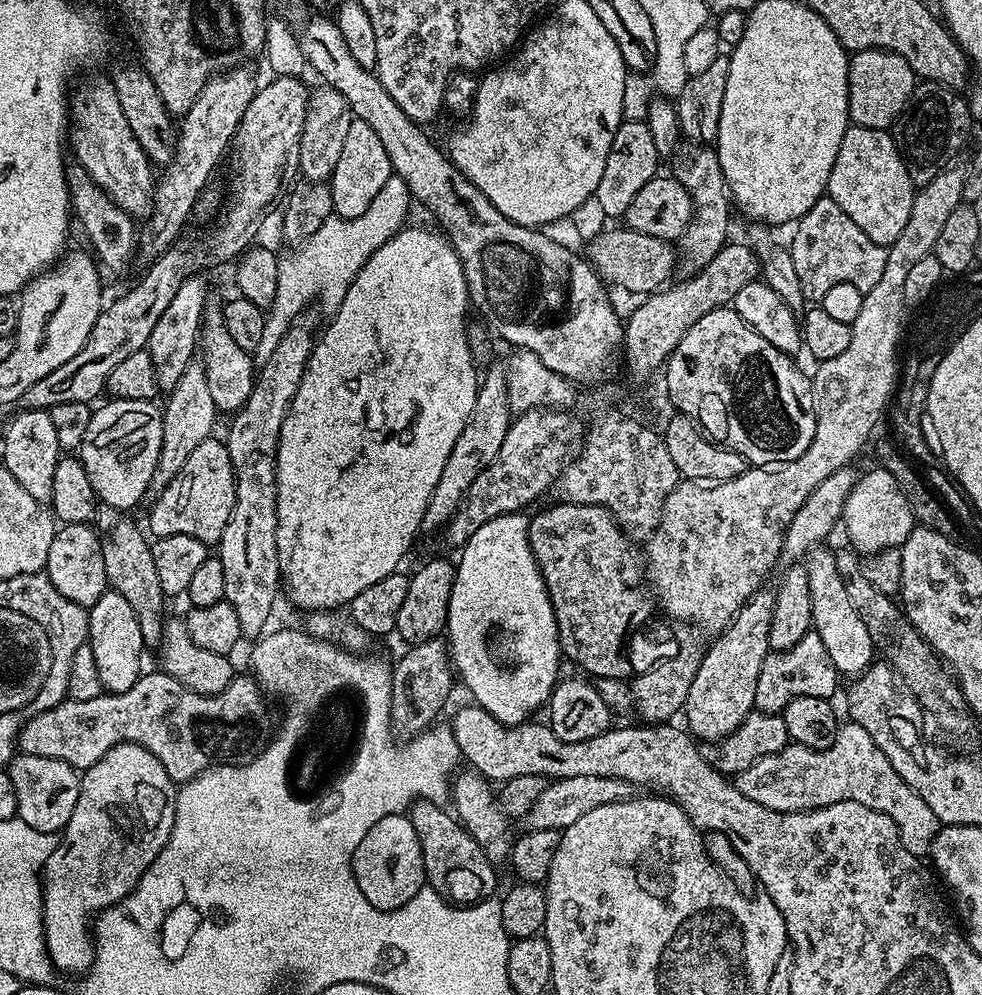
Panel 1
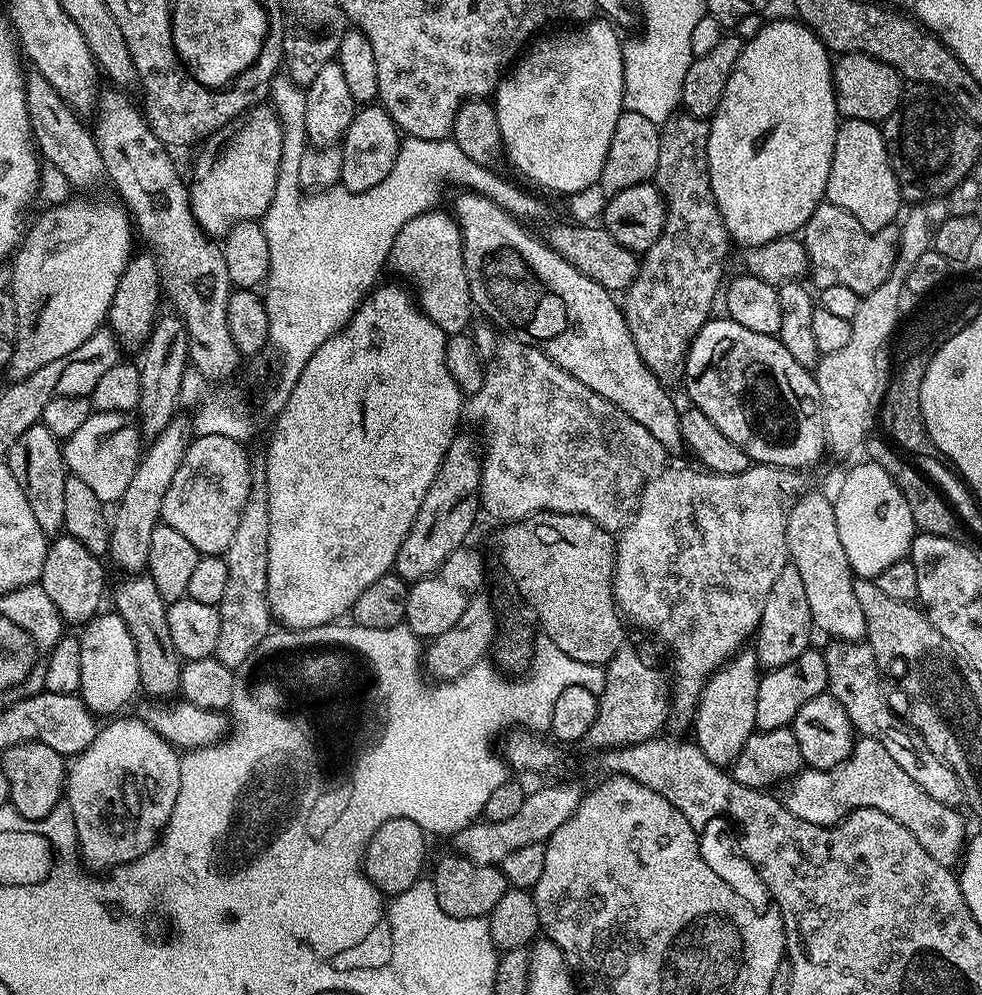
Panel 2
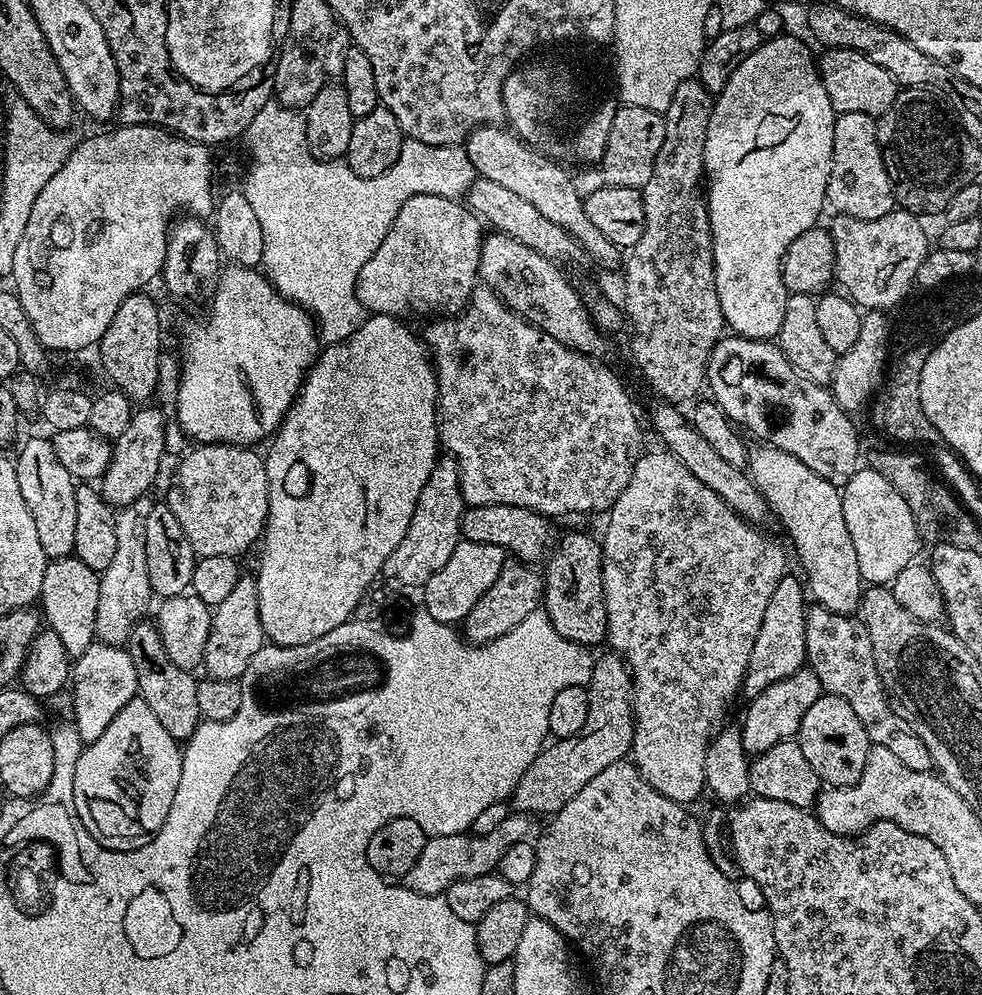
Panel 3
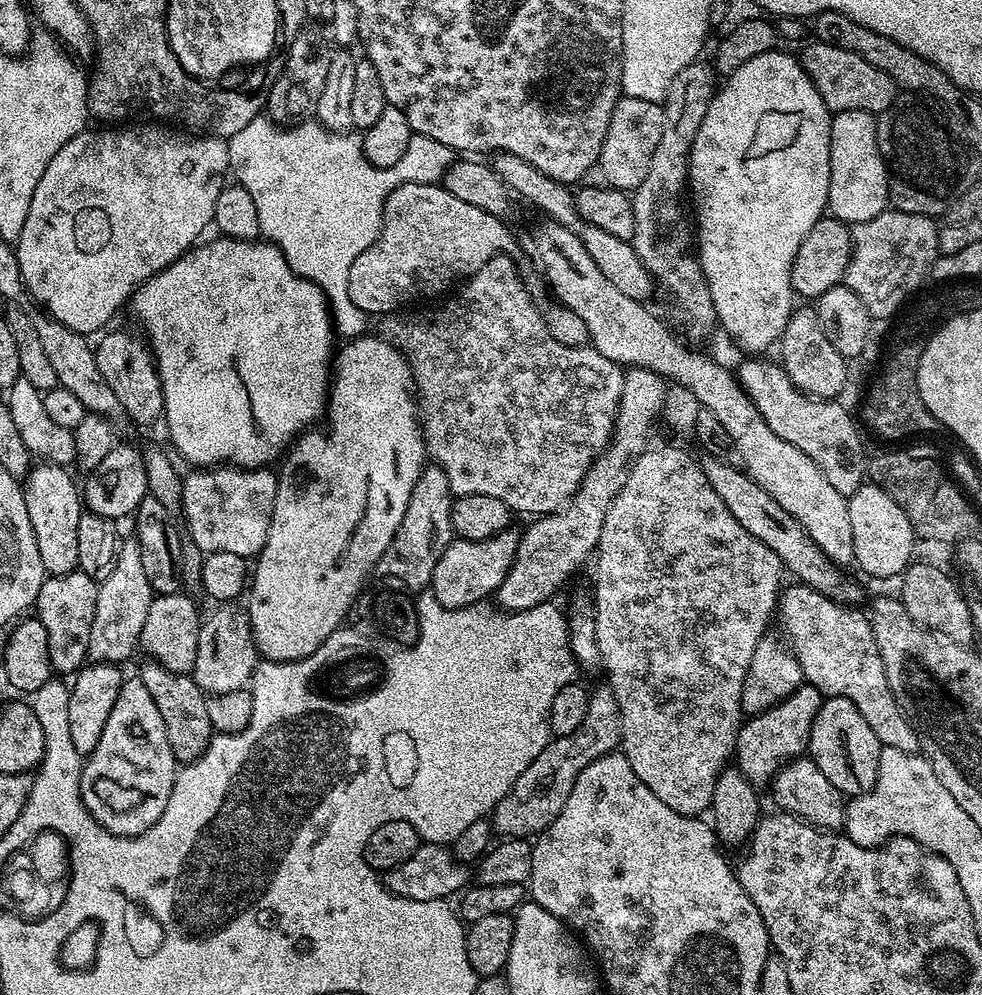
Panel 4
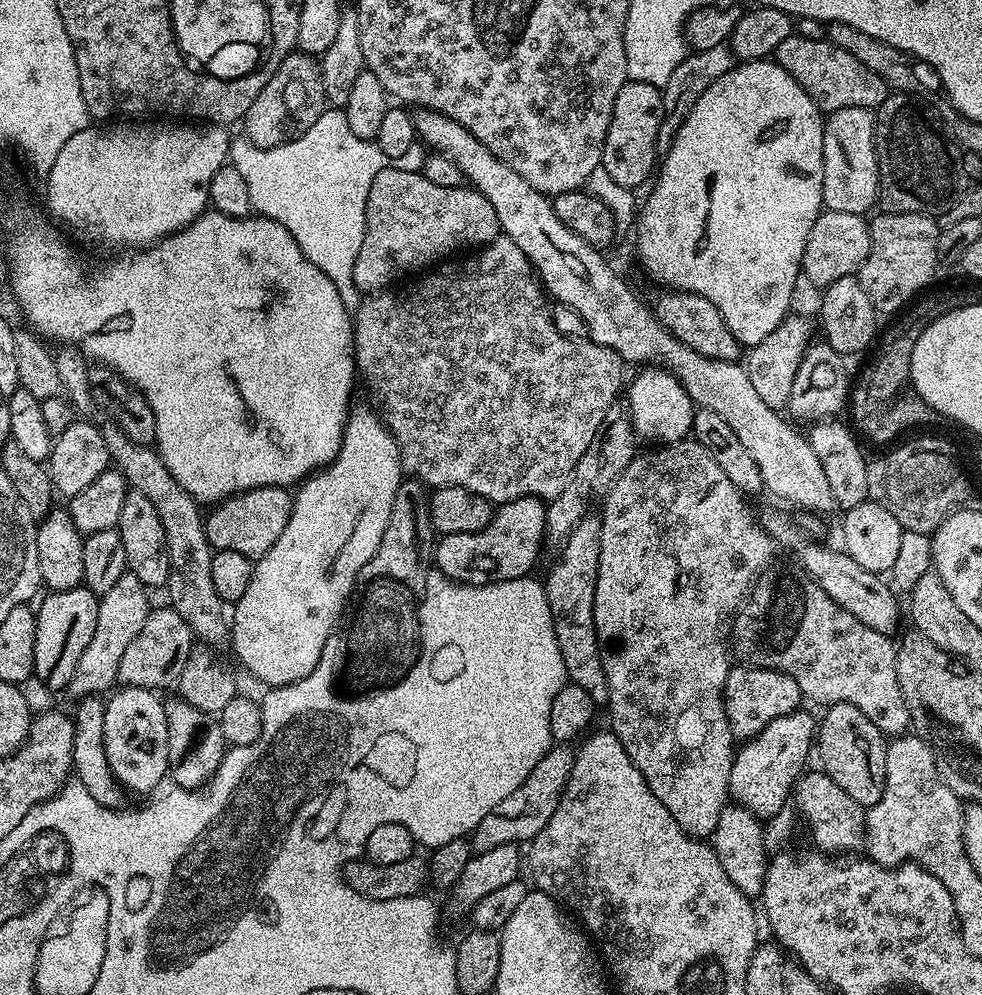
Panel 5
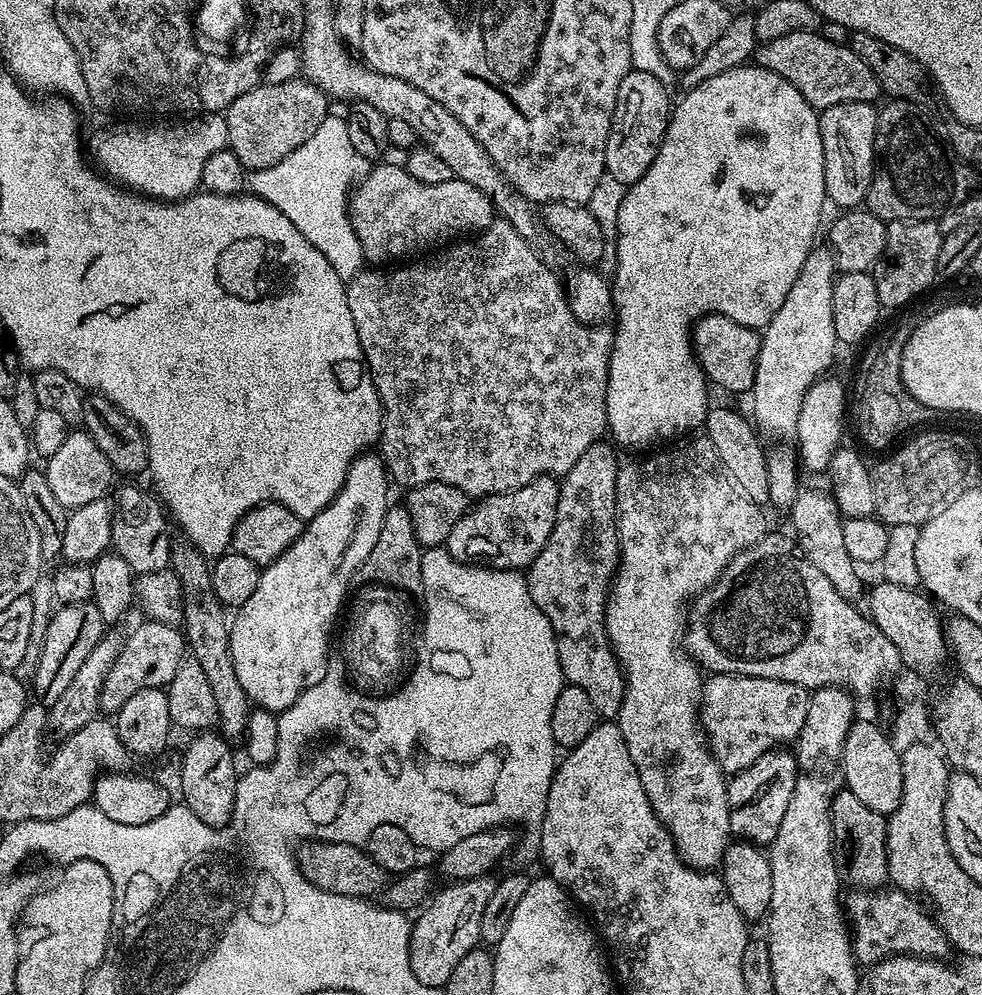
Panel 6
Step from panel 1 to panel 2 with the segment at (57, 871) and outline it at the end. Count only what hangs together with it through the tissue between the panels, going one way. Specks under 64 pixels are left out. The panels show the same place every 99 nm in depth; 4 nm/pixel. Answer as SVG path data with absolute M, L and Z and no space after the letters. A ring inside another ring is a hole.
M124 718L113 719L108 722L113 724L105 728L103 725L94 742L71 761L66 772L66 803L74 814L78 852L83 863L92 870L118 868L149 852L168 825L178 798L181 753L167 744L143 718L120 719Z

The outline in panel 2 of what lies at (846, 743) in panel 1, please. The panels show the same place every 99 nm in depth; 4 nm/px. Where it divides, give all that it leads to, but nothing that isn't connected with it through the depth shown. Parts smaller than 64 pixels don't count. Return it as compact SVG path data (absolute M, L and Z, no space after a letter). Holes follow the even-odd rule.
M866 736L857 739L852 745L852 753L838 766L833 768L805 767L791 777L788 786L788 793L782 796L782 803L790 810L790 814L802 818L802 822L831 826L839 824L845 816L849 816L851 812L859 808L882 810L882 814L890 814L894 822L906 826L906 830L910 830L910 834L918 838L922 850L926 850L926 854L930 854L934 862L952 866L961 859L966 843L966 831L964 832L963 818L956 813L957 809L951 804L943 804L930 798L930 794L926 794L926 790L922 790L922 786L918 786L918 782L914 782L914 778L910 778L910 774L906 774L906 770L898 766L898 762L894 762L894 758L890 758L890 750L886 750L886 746L882 746L882 742L874 738Z

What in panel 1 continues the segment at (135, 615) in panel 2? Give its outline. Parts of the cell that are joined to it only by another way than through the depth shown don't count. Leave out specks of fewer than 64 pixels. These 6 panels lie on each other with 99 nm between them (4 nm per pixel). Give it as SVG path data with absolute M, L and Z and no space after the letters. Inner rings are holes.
M113 515L112 525L103 529L100 545L102 558L106 562L108 587L113 592L122 594L130 602L134 614L138 614L138 626L142 626L142 638L149 649L159 649L164 639L164 603L166 597L162 582L158 582L158 570L154 567L154 554L145 529L131 520L131 515ZM145 536L145 537L144 537Z

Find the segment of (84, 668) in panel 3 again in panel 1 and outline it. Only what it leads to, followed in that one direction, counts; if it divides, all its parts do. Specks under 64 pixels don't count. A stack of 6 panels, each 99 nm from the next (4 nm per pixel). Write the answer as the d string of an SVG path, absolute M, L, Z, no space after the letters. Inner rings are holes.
M111 590L102 594L98 602L88 609L88 645L94 650L94 662L98 665L98 676L108 692L125 692L138 682L142 675L140 655L146 652L142 638L142 626L138 626L138 614L122 594Z

